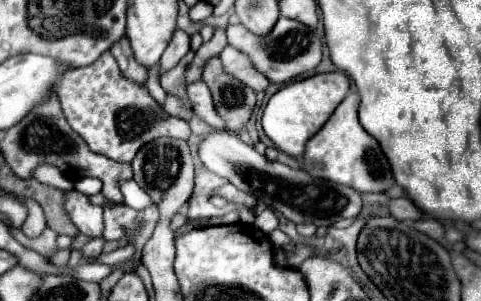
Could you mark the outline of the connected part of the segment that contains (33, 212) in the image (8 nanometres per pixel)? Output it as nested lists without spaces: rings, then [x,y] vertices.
[[[19,198],[21,204],[27,208],[27,218],[21,226],[23,234],[29,236],[29,238],[37,238],[43,230],[45,230],[45,216],[41,212],[41,206],[35,202],[35,200],[29,200],[29,198]]]

